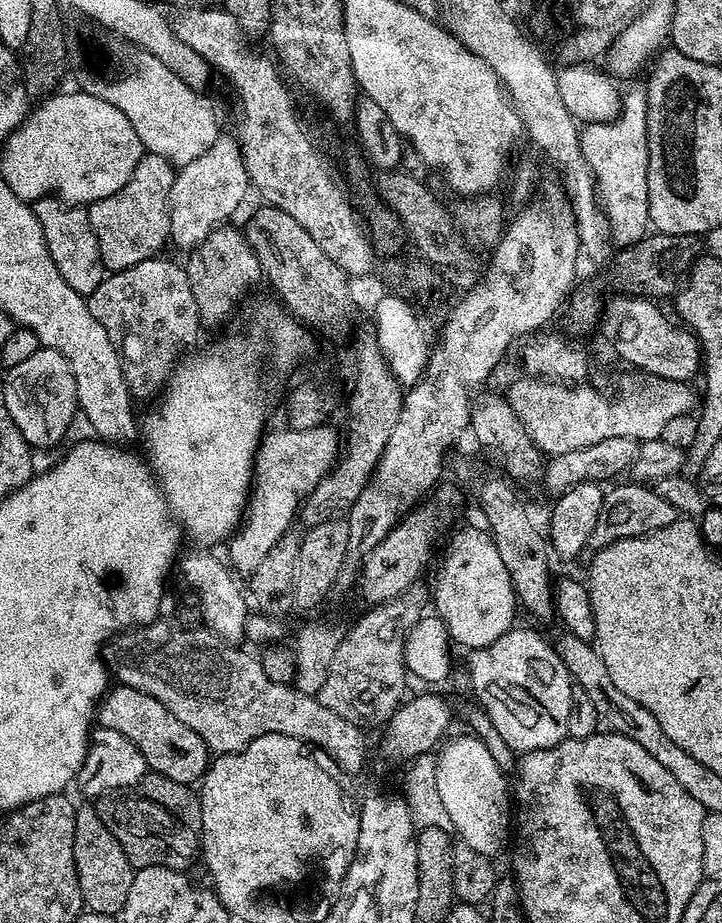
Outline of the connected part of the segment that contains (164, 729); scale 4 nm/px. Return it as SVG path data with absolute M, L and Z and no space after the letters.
M125 684L113 687L99 701L98 724L99 727L114 730L122 734L122 738L134 742L142 758L146 758L149 769L157 776L192 786L208 771L210 749L206 742L202 742L202 738L198 738L198 734L190 730L186 722L178 722L178 718L174 718L174 714L170 714L170 710L166 710L158 698L142 690L134 690Z

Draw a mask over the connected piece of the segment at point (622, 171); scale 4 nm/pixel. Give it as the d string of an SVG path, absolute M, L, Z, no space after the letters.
M643 83L632 84L629 86L628 89L626 89L626 90L623 89L623 92L622 92L622 95L620 98L620 113L618 115L616 115L616 117L613 118L613 120L607 120L606 122L602 122L601 124L586 124L586 125L583 125L583 127L581 127L579 129L582 154L585 156L585 160L589 164L589 170L592 171L593 178L595 180L596 199L598 201L600 208L603 209L605 218L608 219L609 230L611 232L611 239L613 241L615 241L615 243L616 242L620 243L620 246L626 246L626 245L622 245L622 244L636 244L636 243L638 243L639 240L643 238L644 231L646 231L646 230L649 231L649 228L650 228L650 221L648 219L648 131L646 130L646 118L647 117L648 117L648 90L647 90L647 87L645 87L645 85Z

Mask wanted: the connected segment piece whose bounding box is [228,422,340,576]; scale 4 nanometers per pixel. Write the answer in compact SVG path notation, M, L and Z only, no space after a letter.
M325 422L318 427L298 431L289 428L271 429L261 437L244 518L228 542L228 560L237 573L249 575L261 564L266 554L291 529L291 523L295 523L305 498L334 469L340 457L340 432L330 425Z

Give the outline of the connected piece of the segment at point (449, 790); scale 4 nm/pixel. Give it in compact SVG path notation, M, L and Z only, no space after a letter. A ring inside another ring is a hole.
M454 736L445 739L434 756L437 797L450 814L451 831L463 844L478 850L478 854L496 858L506 844L500 832L510 832L509 781L504 781L505 773L500 772L493 755L477 736Z

